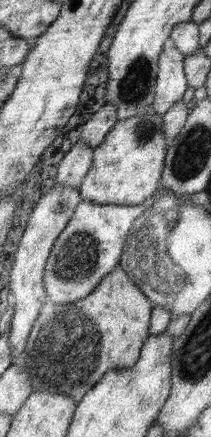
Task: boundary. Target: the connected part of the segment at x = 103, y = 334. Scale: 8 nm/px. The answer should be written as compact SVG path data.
M119 265L104 276L89 296L81 298L79 302L59 306L52 302L45 304L36 320L36 326L29 334L24 351L27 357L23 363L29 370L32 390L66 394L77 404L85 392L90 391L109 370L133 368L139 360L141 347L150 336L151 314L151 302Z

